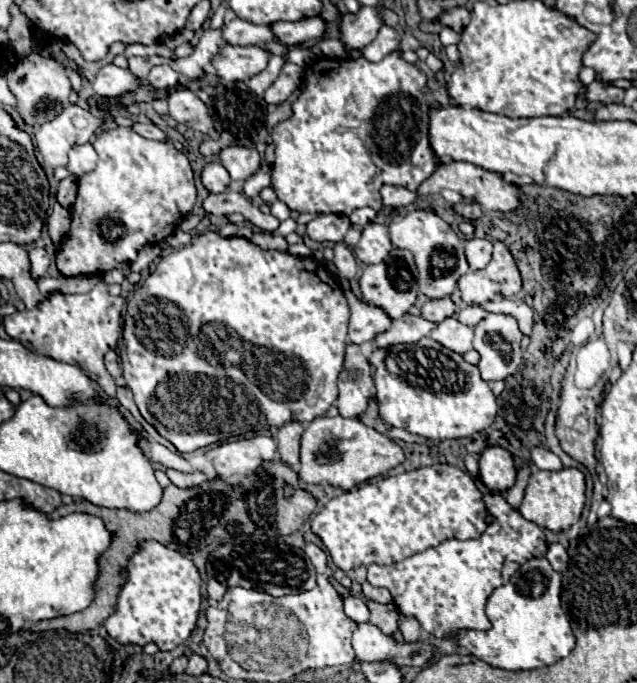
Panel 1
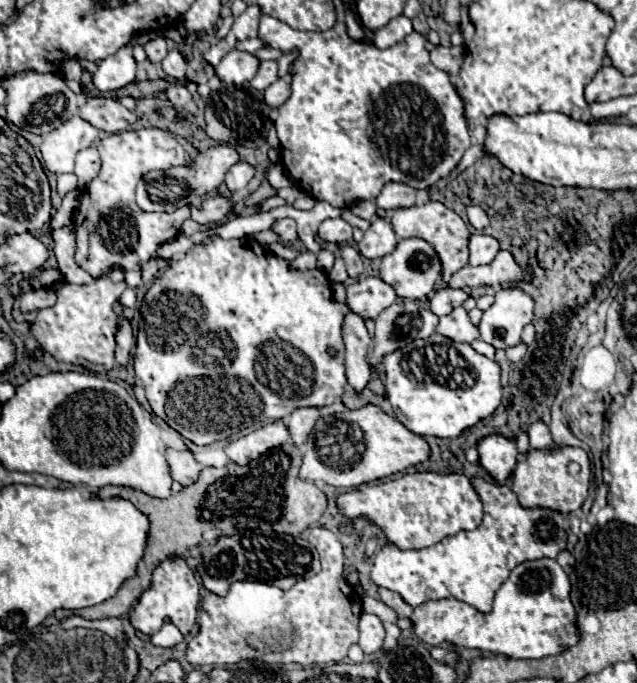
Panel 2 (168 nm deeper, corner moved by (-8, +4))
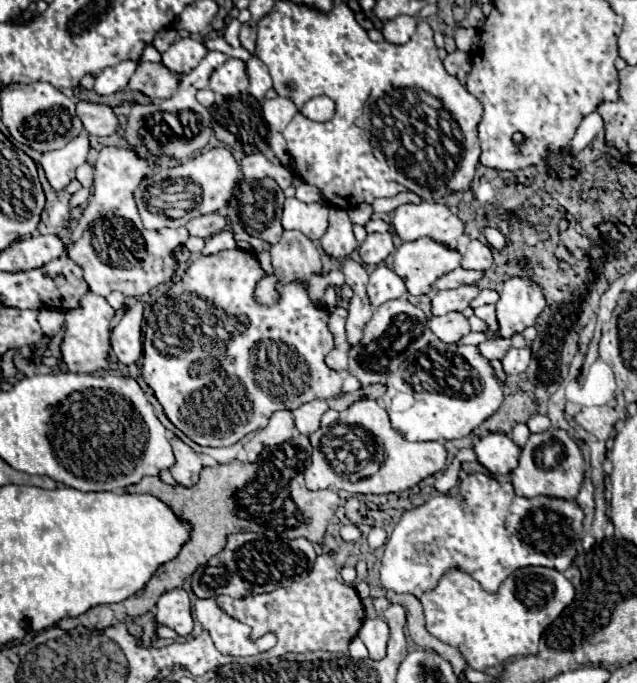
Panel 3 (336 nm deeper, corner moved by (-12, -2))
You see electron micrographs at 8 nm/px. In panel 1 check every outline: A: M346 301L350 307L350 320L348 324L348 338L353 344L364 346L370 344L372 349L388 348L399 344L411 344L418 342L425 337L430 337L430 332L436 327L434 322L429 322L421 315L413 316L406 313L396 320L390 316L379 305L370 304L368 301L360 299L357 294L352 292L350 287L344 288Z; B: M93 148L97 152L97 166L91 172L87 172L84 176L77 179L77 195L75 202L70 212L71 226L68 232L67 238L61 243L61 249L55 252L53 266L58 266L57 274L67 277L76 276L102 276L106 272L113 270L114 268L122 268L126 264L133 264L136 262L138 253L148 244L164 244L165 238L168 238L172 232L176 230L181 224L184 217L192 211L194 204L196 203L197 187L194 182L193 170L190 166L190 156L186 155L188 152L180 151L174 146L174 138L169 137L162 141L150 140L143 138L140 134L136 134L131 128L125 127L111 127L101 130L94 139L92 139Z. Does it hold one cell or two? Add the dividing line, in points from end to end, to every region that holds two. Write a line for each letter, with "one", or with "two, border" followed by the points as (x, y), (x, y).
A: two, border (392, 320), (381, 332), (370, 343)
B: one

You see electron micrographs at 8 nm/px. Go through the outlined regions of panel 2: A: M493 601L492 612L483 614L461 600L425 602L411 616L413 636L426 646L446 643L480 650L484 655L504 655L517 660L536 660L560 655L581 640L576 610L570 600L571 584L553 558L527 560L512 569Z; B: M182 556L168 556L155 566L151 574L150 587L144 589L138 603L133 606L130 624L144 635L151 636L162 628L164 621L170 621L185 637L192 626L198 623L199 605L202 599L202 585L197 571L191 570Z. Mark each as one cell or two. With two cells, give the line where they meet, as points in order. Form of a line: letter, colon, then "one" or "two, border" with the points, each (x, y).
A: one
B: one

